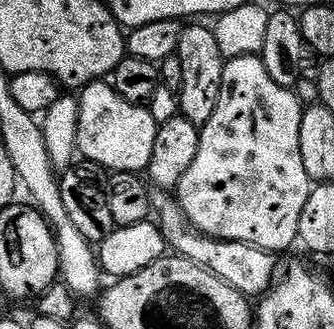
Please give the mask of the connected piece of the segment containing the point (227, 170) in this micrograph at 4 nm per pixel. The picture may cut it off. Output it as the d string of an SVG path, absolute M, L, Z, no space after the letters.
M254 53L224 60L217 107L200 128L197 155L193 155L193 163L189 163L173 190L185 219L198 233L272 251L296 244L297 219L301 219L313 182L305 175L305 163L301 163L299 136L304 106L299 105L295 92L294 88L286 89L281 83L273 83L269 71L265 71L265 63Z

